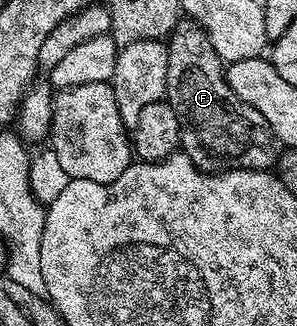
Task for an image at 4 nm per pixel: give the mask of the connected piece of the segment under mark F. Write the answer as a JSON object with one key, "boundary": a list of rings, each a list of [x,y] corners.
{"boundary":[[[181,18],[176,22],[176,29],[166,40],[168,46],[168,65],[166,66],[167,103],[171,104],[180,123],[180,148],[194,162],[196,168],[204,172],[228,172],[232,168],[258,168],[268,170],[274,164],[274,137],[268,124],[246,102],[242,102],[230,90],[226,65],[220,55],[210,46],[210,38],[194,21]]]}

